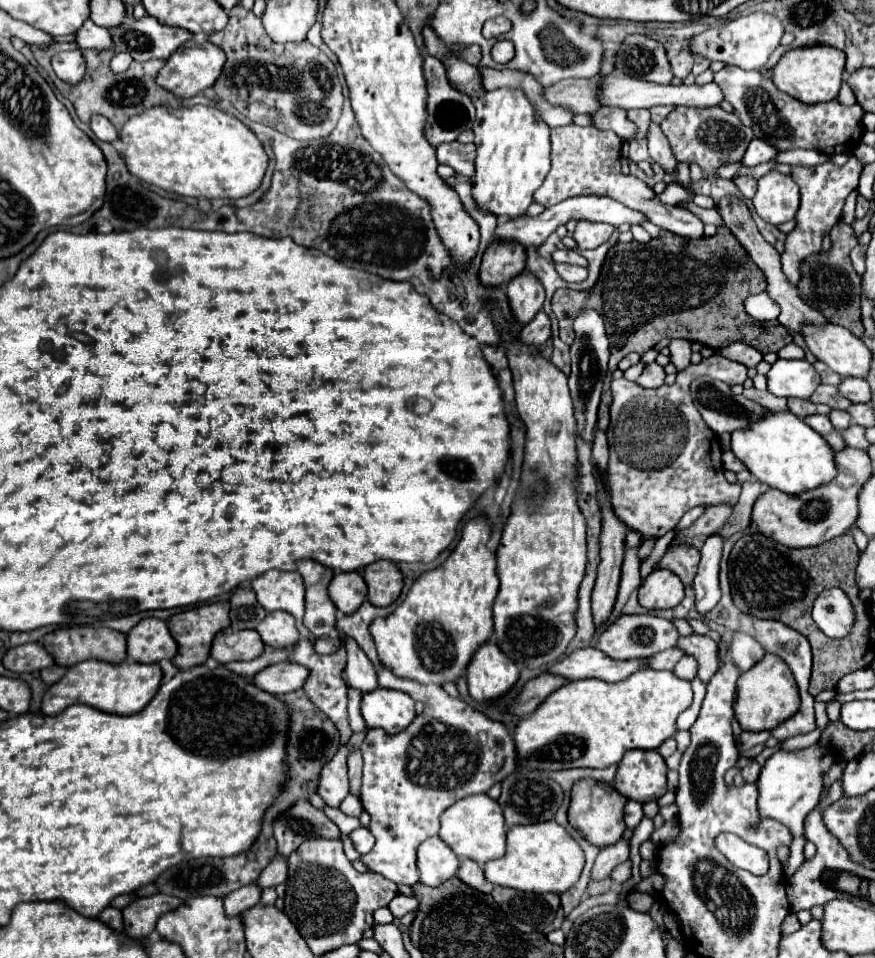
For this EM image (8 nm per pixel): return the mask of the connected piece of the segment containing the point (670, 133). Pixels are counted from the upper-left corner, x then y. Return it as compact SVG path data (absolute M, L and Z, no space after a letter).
M676 106L666 120L660 124L662 132L666 134L672 152L678 162L696 162L702 166L706 176L714 176L714 168L720 164L732 164L740 162L746 146L752 140L752 130L748 130L736 114L724 112L720 106L716 108L688 108L688 106Z

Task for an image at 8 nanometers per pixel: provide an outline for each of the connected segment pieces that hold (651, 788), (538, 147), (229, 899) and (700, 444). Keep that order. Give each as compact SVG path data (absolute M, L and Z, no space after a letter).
M628 750L618 764L614 788L640 804L666 792L666 762L656 750Z
M496 88L482 92L474 98L474 106L478 112L472 126L478 148L474 200L496 216L526 214L534 190L550 170L550 128L536 118L536 108L528 102L524 90Z
M256 884L242 886L240 890L236 890L224 898L224 908L228 910L230 916L234 916L234 914L240 914L240 912L256 906L260 902L260 896L262 896L260 886L256 886Z
M714 352L710 358L704 358L700 364L690 364L682 372L678 372L676 382L672 386L664 384L660 388L642 388L636 382L626 378L612 380L612 396L614 402L610 406L610 426L606 430L610 444L610 460L608 460L608 484L612 492L612 506L616 516L626 522L628 528L638 530L646 538L660 538L668 530L672 530L680 518L694 506L706 504L714 506L720 502L736 504L740 496L740 484L730 484L722 476L722 448L718 444L716 434L704 426L700 412L692 404L688 396L688 384L700 374L706 372L712 378L726 382L728 386L744 384L748 378L748 368L740 362L728 360L722 354Z

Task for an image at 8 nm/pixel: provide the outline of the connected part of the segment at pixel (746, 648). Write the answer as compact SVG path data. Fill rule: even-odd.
M736 632L734 634L732 646L730 646L730 654L732 654L734 664L742 672L750 670L752 666L756 666L756 662L760 662L766 656L766 652L760 646L760 642L756 642L752 636L748 636L744 632Z

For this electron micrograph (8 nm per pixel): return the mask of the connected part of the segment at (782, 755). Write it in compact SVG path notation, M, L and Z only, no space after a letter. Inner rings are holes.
M814 744L814 746L798 750L798 752L778 750L762 766L760 778L756 782L756 786L758 786L758 814L760 814L760 818L772 818L776 822L782 822L784 826L790 828L793 836L792 844L789 846L790 856L786 876L792 876L796 872L796 868L804 862L803 848L807 842L804 835L804 818L808 812L812 812L818 806L824 772L832 766L834 758L836 758L834 752L830 758L824 752L824 748Z

